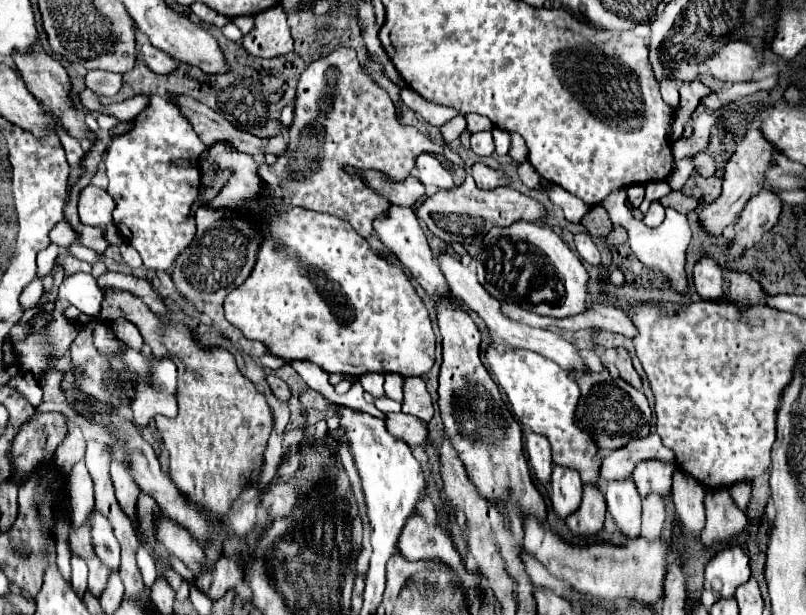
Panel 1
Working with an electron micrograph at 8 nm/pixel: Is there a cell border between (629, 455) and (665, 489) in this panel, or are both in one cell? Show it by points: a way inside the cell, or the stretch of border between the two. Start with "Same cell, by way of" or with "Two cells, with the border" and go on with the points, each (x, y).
Two cells, with the border (632, 478), (632, 474), (635, 470), (635, 467), (641, 461), (658, 459), (665, 460), (666, 462), (676, 462)

